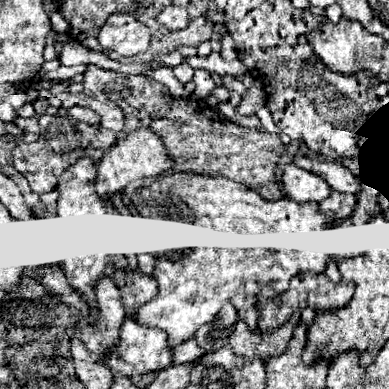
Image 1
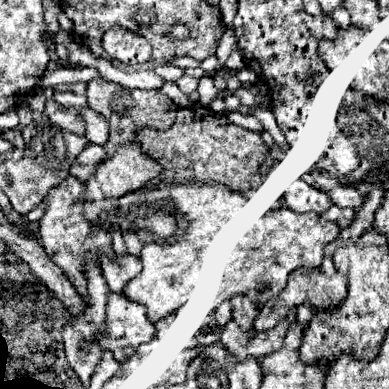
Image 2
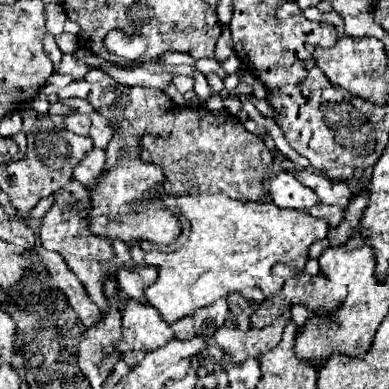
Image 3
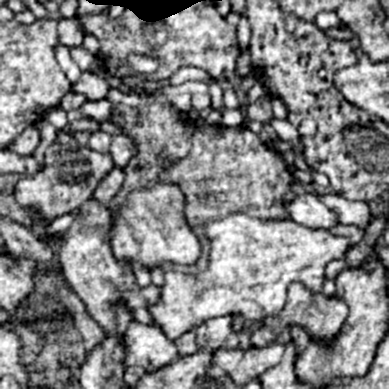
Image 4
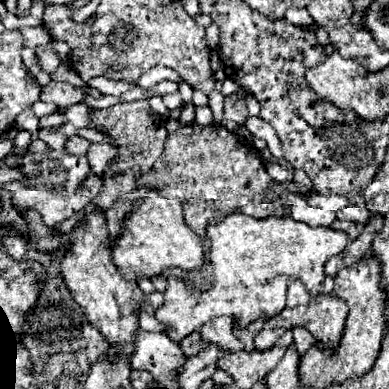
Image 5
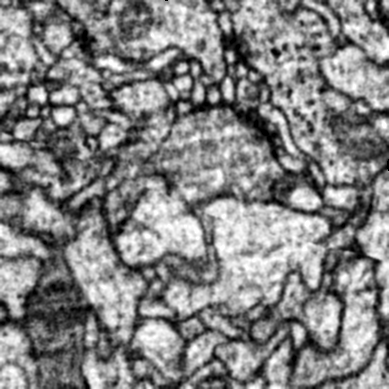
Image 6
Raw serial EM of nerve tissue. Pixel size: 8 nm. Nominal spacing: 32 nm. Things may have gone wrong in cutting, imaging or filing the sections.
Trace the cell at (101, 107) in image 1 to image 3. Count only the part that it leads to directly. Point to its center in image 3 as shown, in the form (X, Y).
(101, 130)

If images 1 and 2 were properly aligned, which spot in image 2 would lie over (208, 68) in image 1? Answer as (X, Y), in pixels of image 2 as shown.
(213, 77)

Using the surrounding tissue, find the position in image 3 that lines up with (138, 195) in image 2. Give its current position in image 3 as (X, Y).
(138, 199)

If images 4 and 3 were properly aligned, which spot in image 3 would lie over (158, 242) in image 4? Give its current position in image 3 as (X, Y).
(141, 225)

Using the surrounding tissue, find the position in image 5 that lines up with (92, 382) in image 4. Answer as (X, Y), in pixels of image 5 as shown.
(96, 388)

